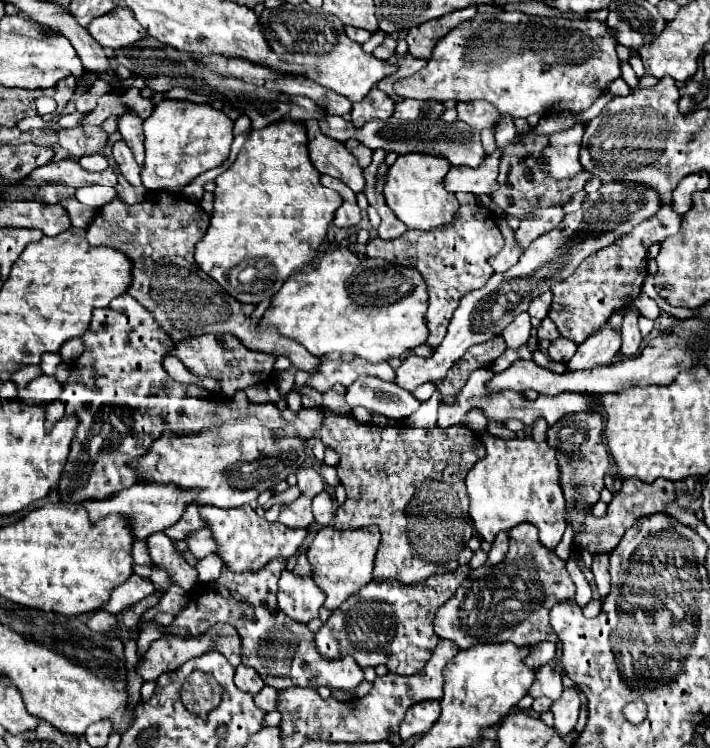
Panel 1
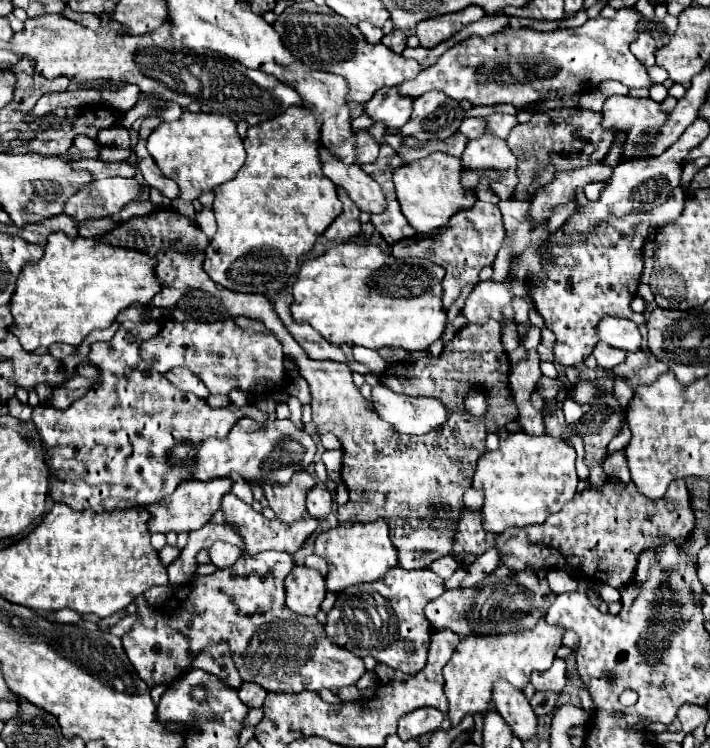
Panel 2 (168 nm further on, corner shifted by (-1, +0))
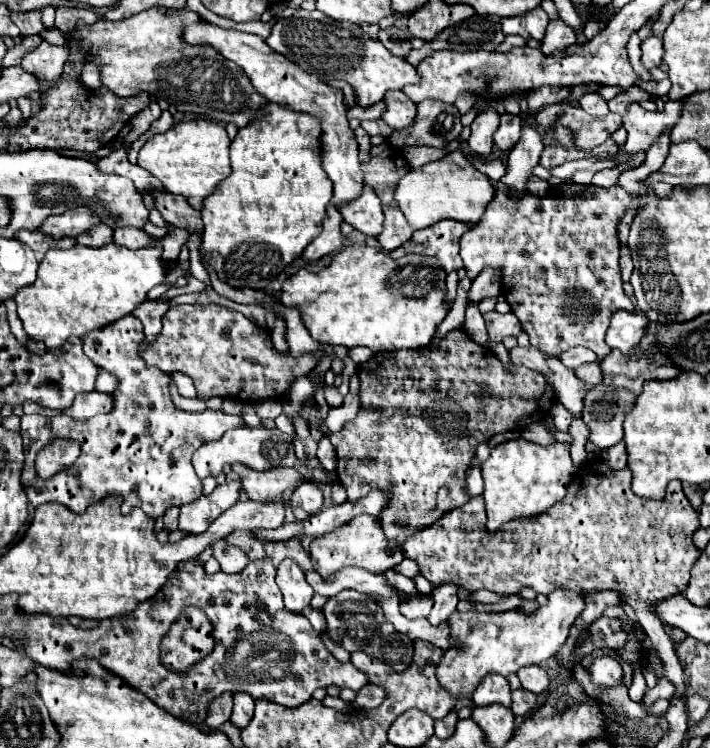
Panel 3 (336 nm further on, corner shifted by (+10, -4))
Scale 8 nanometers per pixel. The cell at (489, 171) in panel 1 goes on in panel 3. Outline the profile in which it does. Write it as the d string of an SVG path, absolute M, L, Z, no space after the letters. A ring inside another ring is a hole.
M483 108L477 118L473 120L471 124L471 138L467 140L469 142L469 148L475 152L475 154L489 154L491 148L493 148L493 134L497 132L499 128L499 112L495 108Z

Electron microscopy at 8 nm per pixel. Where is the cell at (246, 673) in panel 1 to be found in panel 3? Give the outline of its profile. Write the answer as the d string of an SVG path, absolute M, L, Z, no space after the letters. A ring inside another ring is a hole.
M235 694L235 706L233 706L233 714L231 714L231 722L237 726L237 728L245 728L251 718L253 718L253 708L255 708L255 702L253 698L249 698L247 694Z

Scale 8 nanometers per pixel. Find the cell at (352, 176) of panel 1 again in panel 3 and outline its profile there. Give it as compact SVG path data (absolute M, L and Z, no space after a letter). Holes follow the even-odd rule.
M365 186L365 192L361 194L361 198L357 198L357 202L349 202L349 206L341 206L339 212L347 224L363 232L365 236L375 238L383 232L381 200L369 186Z

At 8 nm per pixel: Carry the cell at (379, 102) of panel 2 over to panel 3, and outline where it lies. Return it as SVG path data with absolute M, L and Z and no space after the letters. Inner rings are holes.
M401 90L389 92L385 96L385 102L387 102L387 112L383 114L383 122L387 122L395 130L401 130L413 124L417 116L417 104L411 98L407 98L405 92Z

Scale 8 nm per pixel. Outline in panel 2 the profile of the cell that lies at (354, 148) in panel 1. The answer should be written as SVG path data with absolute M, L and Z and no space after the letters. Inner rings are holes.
M360 132L356 136L356 158L358 158L358 164L368 164L368 162L374 162L378 158L378 148L380 144L366 132Z

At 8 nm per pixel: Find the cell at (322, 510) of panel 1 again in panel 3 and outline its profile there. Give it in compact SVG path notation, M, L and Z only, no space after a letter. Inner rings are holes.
M303 482L291 496L291 504L303 508L309 514L317 514L323 506L323 494L317 484L313 482Z

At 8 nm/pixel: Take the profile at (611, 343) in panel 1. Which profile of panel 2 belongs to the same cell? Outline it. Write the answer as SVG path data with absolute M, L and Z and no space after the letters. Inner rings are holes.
M602 318L600 324L596 326L598 340L608 342L614 348L622 348L626 352L636 352L640 350L640 332L638 326L632 320L626 318Z

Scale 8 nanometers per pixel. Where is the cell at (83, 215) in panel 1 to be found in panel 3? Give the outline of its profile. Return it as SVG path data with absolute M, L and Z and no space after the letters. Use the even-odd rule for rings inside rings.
M97 224L97 226L91 226L85 234L79 234L75 240L81 246L99 248L99 246L105 246L113 240L113 230L109 230L109 226L105 226L105 224Z

